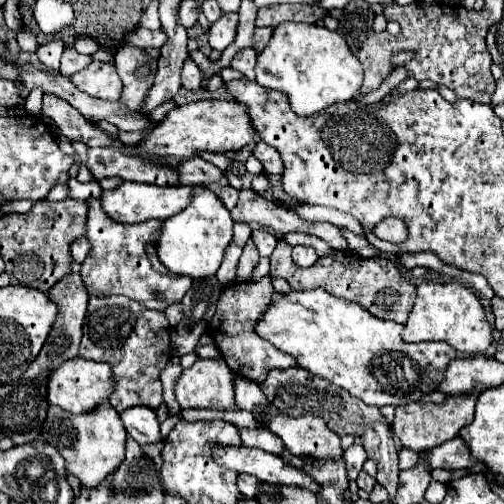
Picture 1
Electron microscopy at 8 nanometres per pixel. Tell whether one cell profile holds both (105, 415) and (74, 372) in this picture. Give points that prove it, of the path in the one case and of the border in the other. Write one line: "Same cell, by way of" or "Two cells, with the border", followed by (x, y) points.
Two cells, with the border (50, 406), (57, 406), (74, 414), (81, 414), (94, 411), (95, 407), (100, 406), (103, 401), (109, 400)

